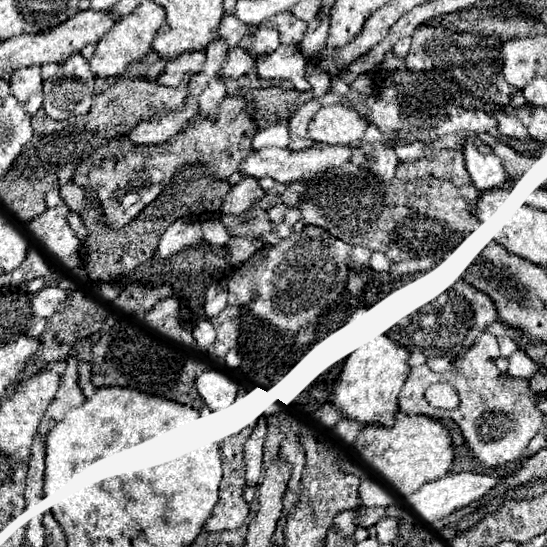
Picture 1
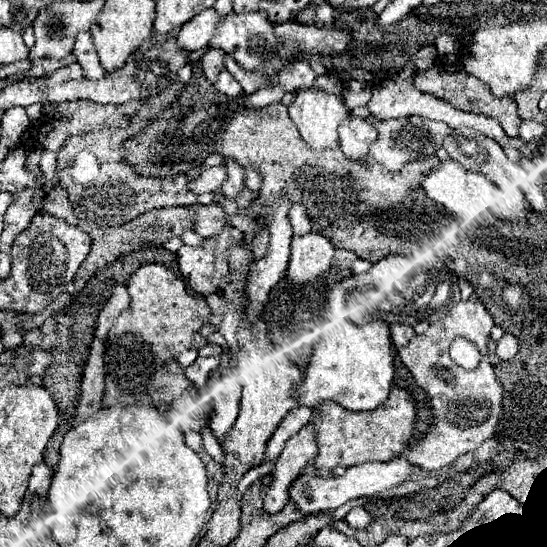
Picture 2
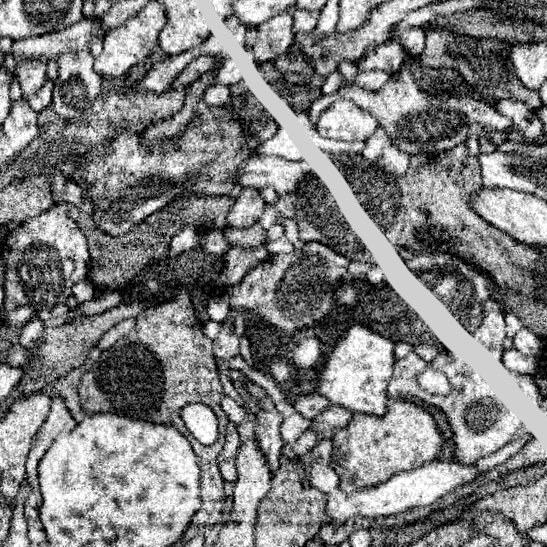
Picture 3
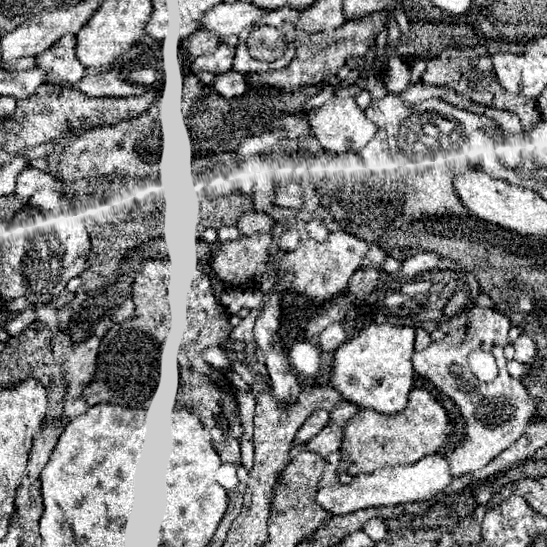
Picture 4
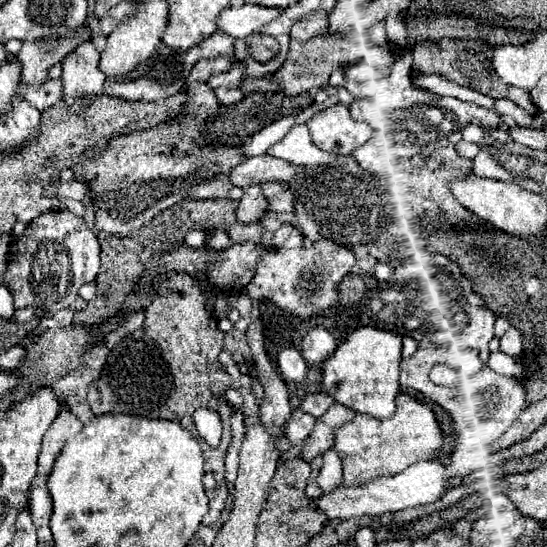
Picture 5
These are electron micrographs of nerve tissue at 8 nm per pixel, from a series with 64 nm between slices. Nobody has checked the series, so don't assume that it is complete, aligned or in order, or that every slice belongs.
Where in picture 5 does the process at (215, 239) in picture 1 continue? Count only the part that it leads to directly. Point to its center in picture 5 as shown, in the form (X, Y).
(218, 240)

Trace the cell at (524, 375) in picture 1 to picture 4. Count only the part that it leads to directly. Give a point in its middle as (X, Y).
(525, 348)

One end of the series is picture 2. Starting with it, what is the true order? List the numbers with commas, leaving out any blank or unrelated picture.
2, 4, 5, 3, 1

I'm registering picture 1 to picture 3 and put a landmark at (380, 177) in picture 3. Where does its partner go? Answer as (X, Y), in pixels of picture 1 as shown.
(366, 176)

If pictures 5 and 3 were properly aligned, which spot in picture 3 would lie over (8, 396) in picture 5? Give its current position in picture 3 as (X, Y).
(0, 396)

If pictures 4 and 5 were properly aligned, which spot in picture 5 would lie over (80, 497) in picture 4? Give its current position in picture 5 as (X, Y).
(90, 505)

